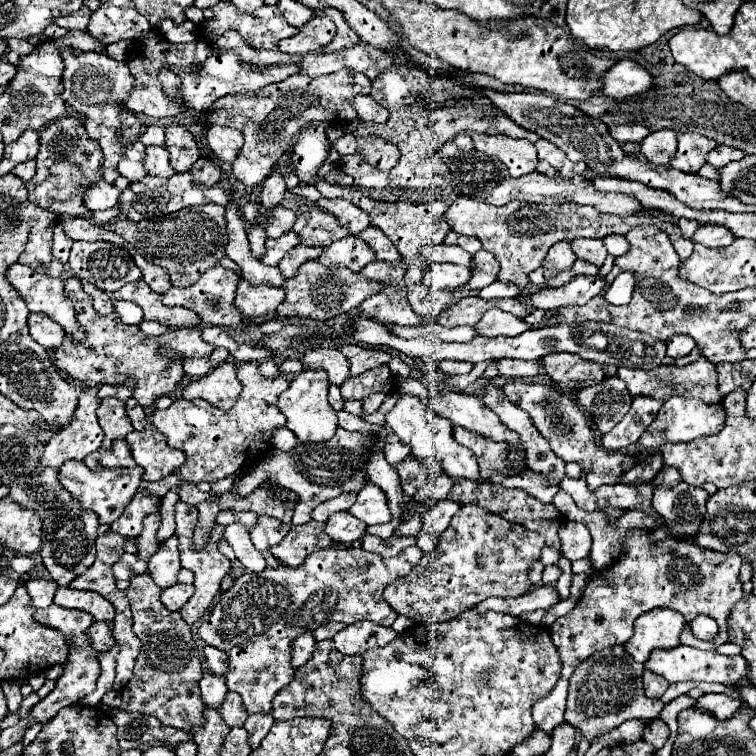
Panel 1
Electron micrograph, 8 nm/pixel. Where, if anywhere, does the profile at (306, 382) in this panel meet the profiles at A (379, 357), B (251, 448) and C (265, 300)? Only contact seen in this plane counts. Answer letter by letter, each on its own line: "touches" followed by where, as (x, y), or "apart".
A: apart
B: touches (279, 407)
C: apart

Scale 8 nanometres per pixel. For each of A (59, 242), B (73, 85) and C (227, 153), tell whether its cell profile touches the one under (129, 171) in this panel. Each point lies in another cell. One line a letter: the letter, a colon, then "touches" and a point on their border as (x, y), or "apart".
A: apart
B: touches (120, 158)
C: apart

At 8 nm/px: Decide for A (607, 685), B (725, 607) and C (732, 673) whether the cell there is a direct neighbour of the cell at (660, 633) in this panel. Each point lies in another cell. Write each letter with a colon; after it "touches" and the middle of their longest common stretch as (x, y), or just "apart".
A: touches (632, 656)
B: touches (649, 611)
C: touches (660, 650)

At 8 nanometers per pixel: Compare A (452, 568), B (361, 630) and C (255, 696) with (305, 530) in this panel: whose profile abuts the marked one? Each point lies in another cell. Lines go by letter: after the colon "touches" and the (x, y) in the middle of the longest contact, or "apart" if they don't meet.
A: apart
B: apart
C: touches (306, 557)

